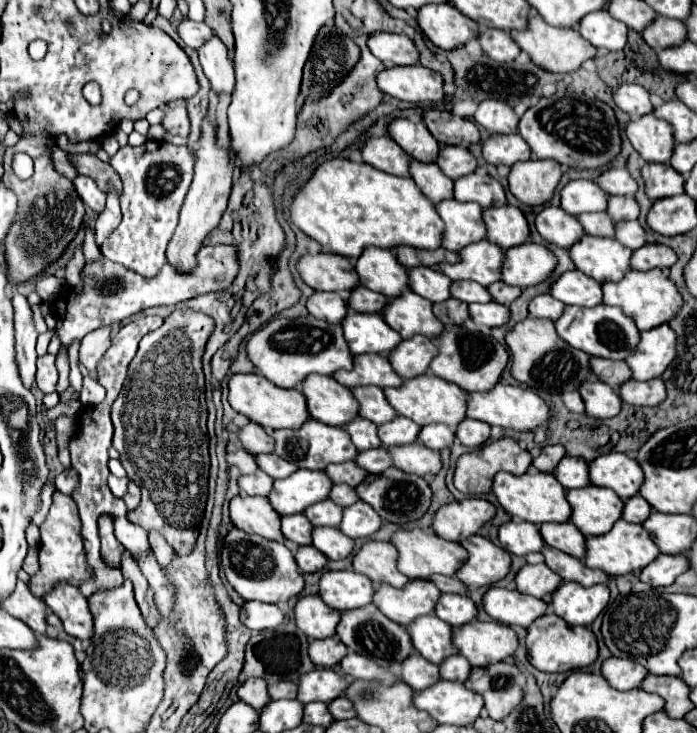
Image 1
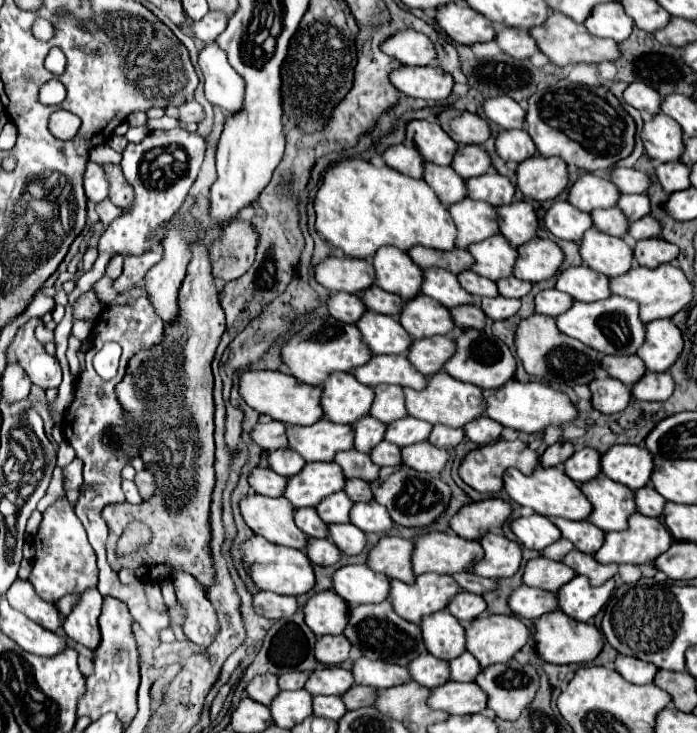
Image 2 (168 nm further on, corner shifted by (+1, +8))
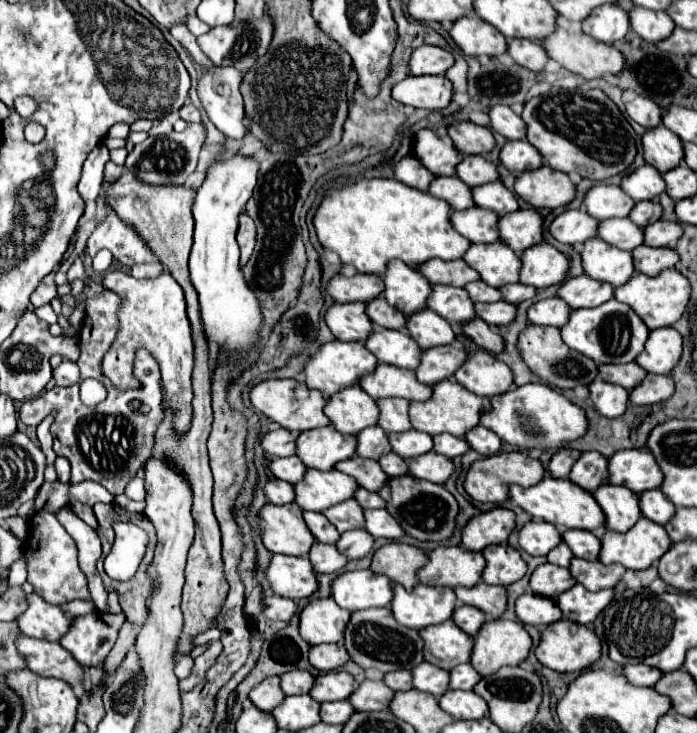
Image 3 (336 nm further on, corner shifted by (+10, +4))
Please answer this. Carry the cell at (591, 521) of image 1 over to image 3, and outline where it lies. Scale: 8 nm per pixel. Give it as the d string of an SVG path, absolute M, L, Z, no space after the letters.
M602 485L594 491L596 501L600 503L606 515L606 529L626 533L640 517L640 495L624 489L620 485Z

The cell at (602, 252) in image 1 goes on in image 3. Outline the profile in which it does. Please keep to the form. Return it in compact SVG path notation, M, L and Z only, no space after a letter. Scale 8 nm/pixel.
M590 239L584 243L582 267L586 275L590 275L596 281L610 283L612 287L624 285L634 273L632 253L608 245L600 239Z

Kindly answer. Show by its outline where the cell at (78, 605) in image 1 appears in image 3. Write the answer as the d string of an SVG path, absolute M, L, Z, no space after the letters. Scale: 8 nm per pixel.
M92 611L72 621L72 629L60 639L60 645L84 667L98 667L114 647L124 613Z

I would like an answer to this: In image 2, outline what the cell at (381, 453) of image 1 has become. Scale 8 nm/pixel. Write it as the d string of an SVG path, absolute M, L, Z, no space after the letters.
M381 441L377 447L373 447L369 455L371 455L371 461L379 467L385 467L385 465L395 467L401 463L401 449L389 441Z

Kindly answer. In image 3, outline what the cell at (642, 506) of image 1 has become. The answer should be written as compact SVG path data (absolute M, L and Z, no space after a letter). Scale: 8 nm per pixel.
M660 489L642 493L640 509L642 509L644 517L656 521L658 525L666 525L676 513L676 507L672 505L672 501L668 501L668 497L664 497L664 493L660 493Z

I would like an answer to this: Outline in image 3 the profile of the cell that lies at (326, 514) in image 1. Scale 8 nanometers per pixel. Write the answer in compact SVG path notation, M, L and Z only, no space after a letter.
M348 499L344 503L338 503L326 511L322 511L328 521L340 531L350 531L350 529L364 529L364 509L356 499Z

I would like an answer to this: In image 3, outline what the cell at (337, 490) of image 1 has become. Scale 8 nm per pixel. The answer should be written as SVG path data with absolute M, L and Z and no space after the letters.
M366 489L356 491L356 501L360 501L364 509L384 509L386 507L386 501L378 493L372 493Z

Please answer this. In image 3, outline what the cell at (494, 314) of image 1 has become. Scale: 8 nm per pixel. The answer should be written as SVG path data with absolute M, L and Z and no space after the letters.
M508 301L498 303L476 303L476 313L480 319L484 319L488 325L504 327L516 319L516 305Z

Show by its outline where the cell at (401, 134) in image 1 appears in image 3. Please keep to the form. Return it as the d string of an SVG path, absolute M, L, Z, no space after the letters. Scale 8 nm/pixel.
M420 129L416 133L414 153L426 169L438 175L456 175L456 165L462 161L462 153L454 147L450 137L440 137L432 129Z

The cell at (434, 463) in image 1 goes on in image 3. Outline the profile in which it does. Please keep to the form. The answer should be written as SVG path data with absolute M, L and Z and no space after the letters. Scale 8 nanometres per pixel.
M430 451L420 457L408 459L408 469L410 469L408 473L412 477L444 485L448 481L448 477L454 473L454 463L448 457Z

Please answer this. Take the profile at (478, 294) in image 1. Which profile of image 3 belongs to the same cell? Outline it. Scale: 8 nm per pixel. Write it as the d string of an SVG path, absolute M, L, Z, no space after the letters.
M484 281L468 283L468 285L466 285L466 291L468 291L468 295L470 295L470 299L472 299L474 303L478 303L478 301L480 301L480 303L496 303L496 301L502 299L500 289L494 289L494 287L486 285Z

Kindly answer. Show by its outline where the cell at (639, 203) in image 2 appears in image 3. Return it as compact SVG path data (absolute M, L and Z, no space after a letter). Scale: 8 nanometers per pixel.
M656 200L640 201L628 215L638 227L646 227L662 217L662 205Z

